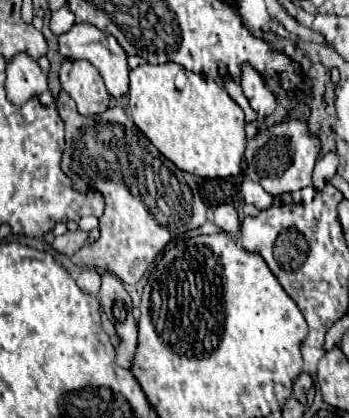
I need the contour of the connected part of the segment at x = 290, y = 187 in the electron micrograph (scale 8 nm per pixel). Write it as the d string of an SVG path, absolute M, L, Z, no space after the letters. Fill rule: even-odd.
M287 120L273 128L265 128L255 138L247 140L245 150L247 176L259 182L263 190L273 196L295 192L305 186L311 186L311 174L317 154L319 154L319 140L315 136L309 136L307 124L301 120Z

